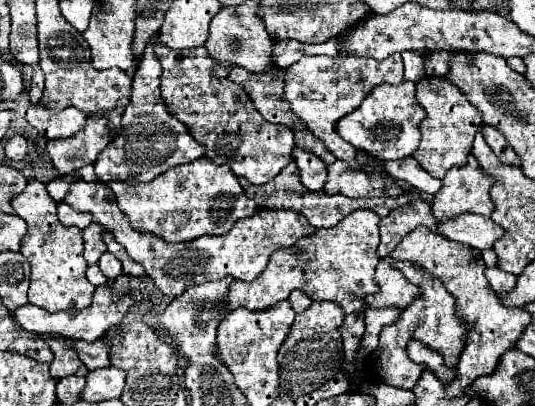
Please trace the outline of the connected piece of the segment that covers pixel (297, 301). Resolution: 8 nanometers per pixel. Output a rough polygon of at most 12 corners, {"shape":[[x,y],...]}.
{"shape":[[294,290],[288,300],[296,314],[312,304],[304,292]]}

